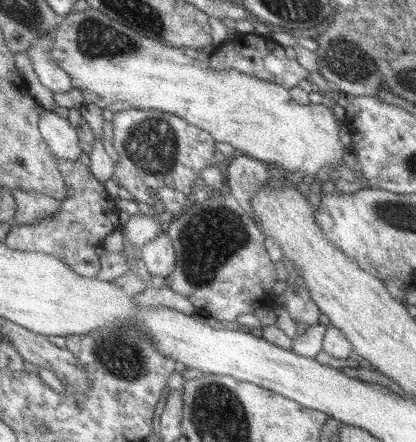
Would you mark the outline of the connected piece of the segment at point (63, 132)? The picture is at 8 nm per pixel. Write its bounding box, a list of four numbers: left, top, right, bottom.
[38,111,81,160]

